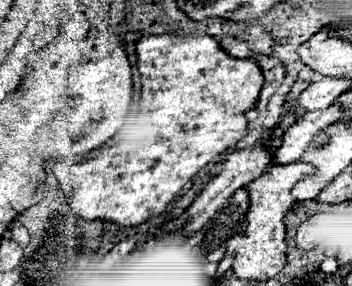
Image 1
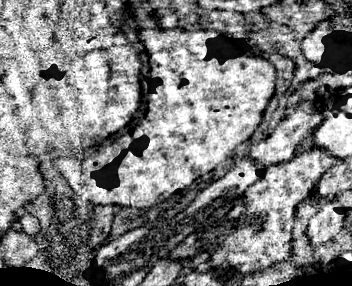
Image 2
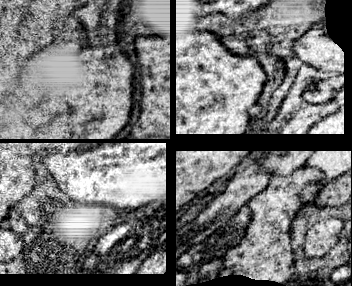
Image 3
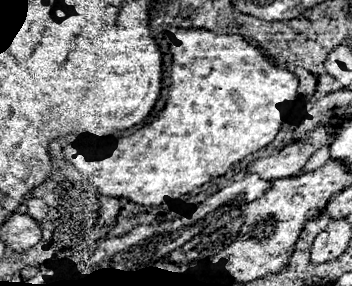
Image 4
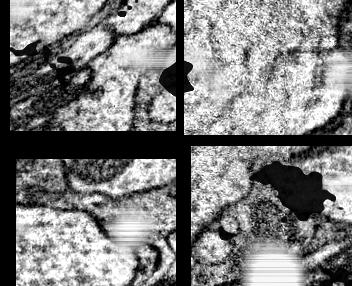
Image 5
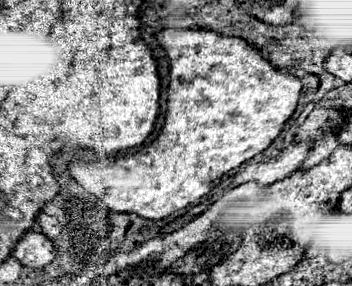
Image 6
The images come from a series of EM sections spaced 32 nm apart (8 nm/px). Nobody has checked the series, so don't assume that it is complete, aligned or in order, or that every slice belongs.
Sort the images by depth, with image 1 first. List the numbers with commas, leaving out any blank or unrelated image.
1, 3, 5, 2, 4, 6

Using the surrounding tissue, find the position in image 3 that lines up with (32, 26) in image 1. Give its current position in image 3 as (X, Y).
(23, 32)

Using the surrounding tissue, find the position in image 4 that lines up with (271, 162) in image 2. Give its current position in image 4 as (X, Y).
(284, 175)

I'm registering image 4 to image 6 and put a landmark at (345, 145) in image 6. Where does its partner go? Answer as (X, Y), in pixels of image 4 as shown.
(337, 154)

